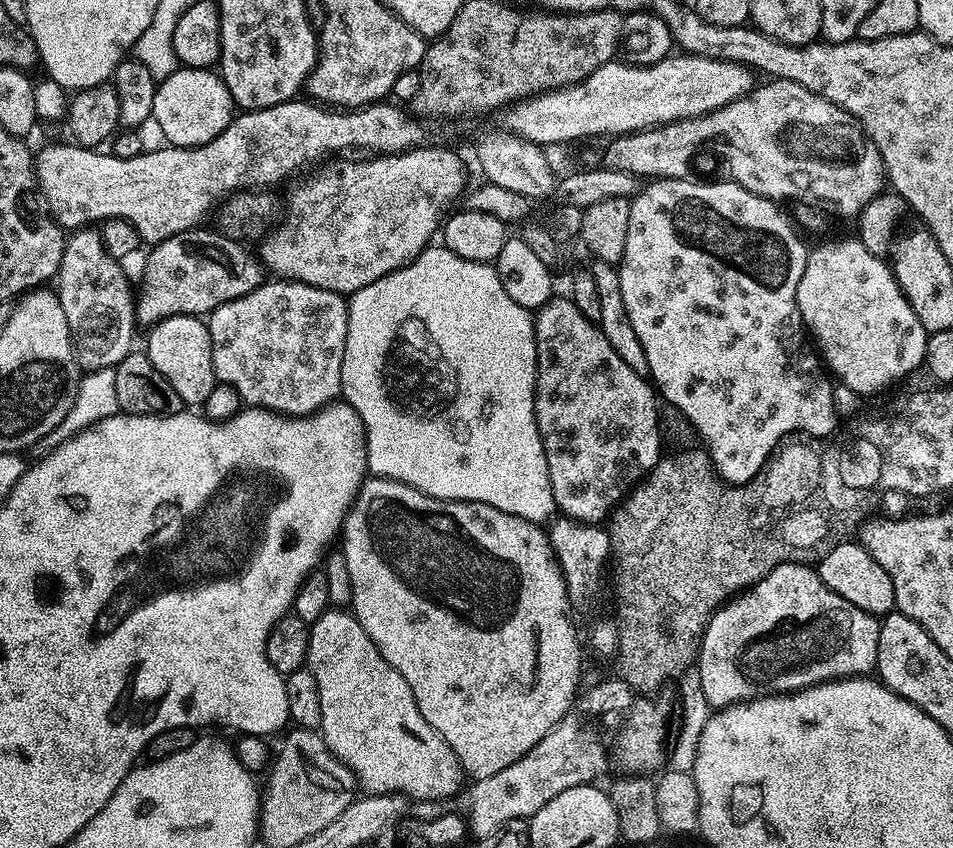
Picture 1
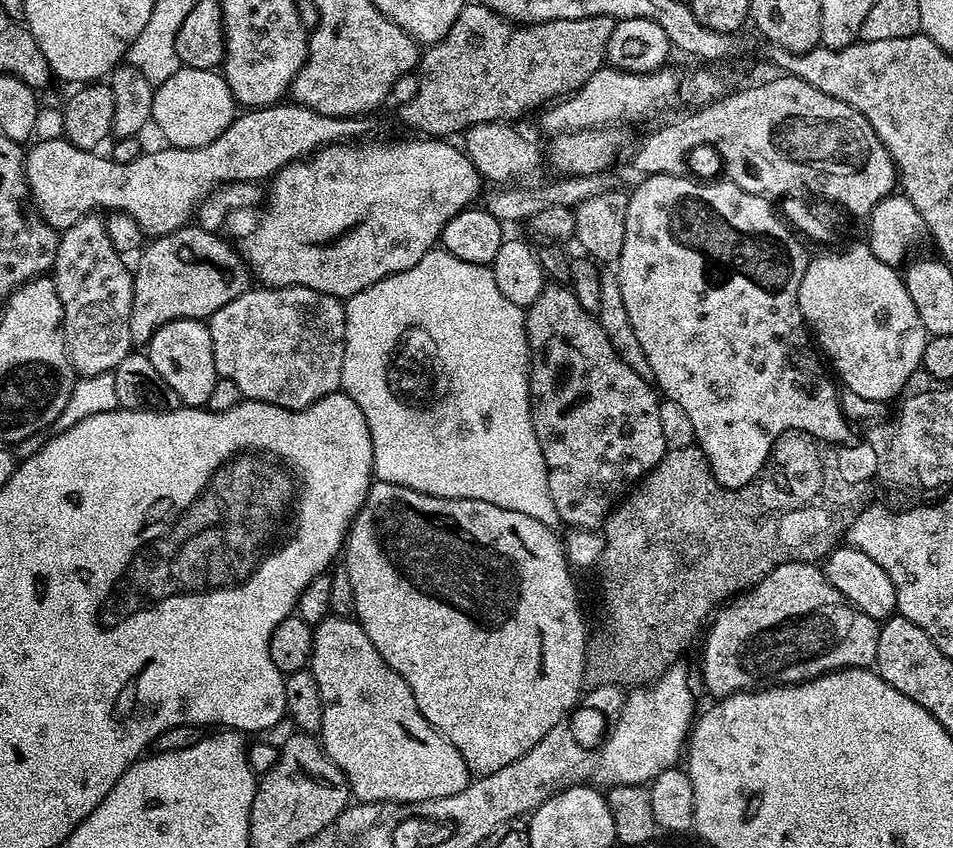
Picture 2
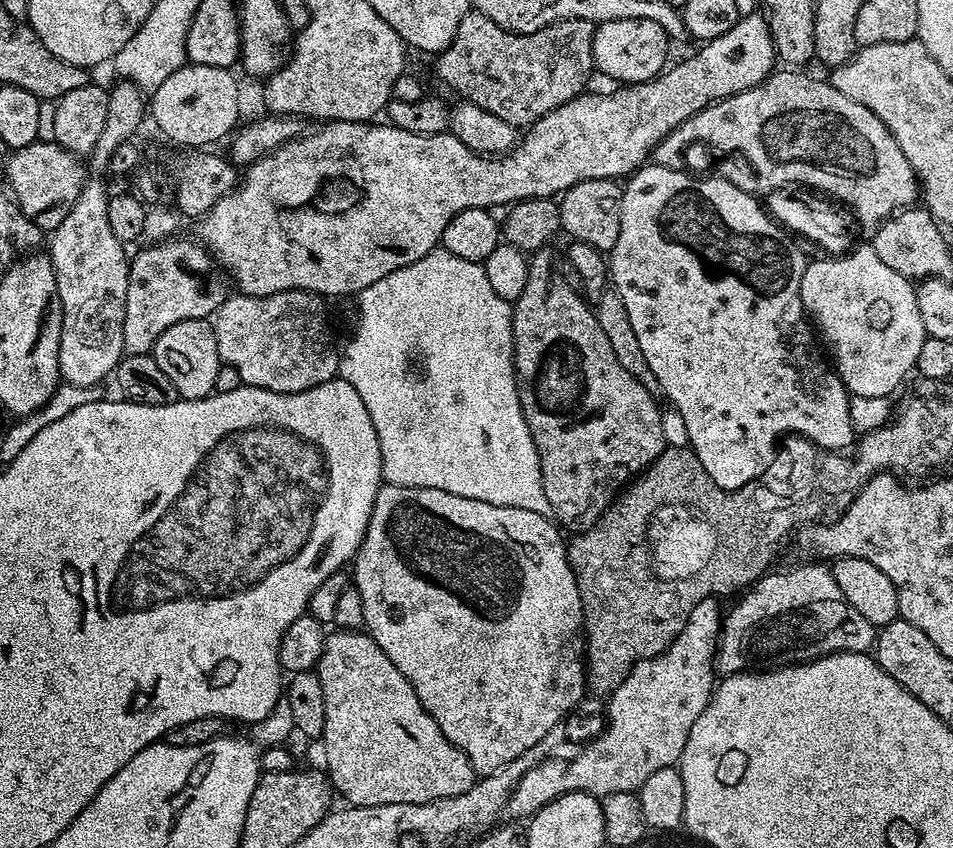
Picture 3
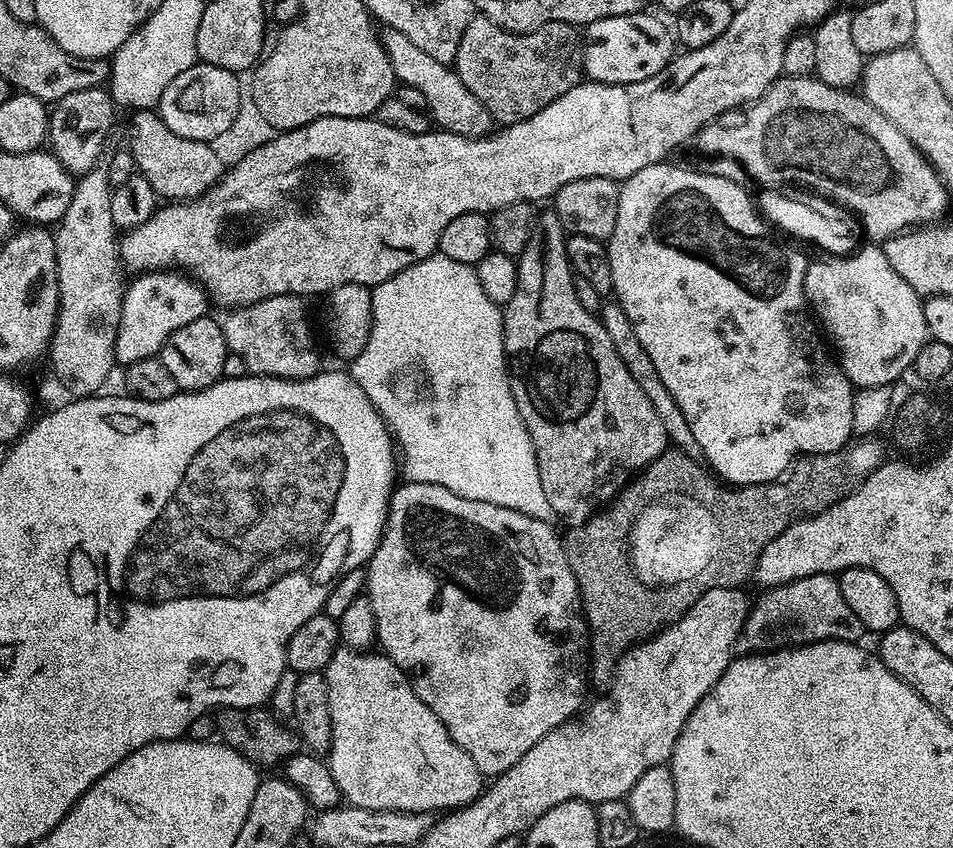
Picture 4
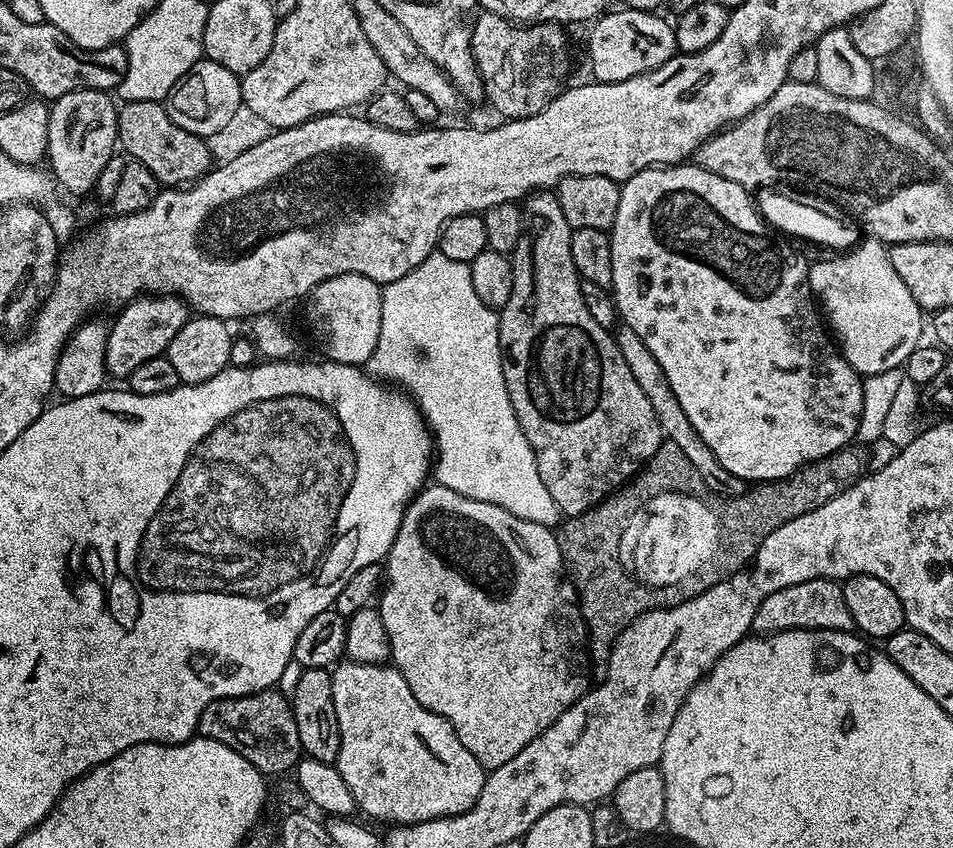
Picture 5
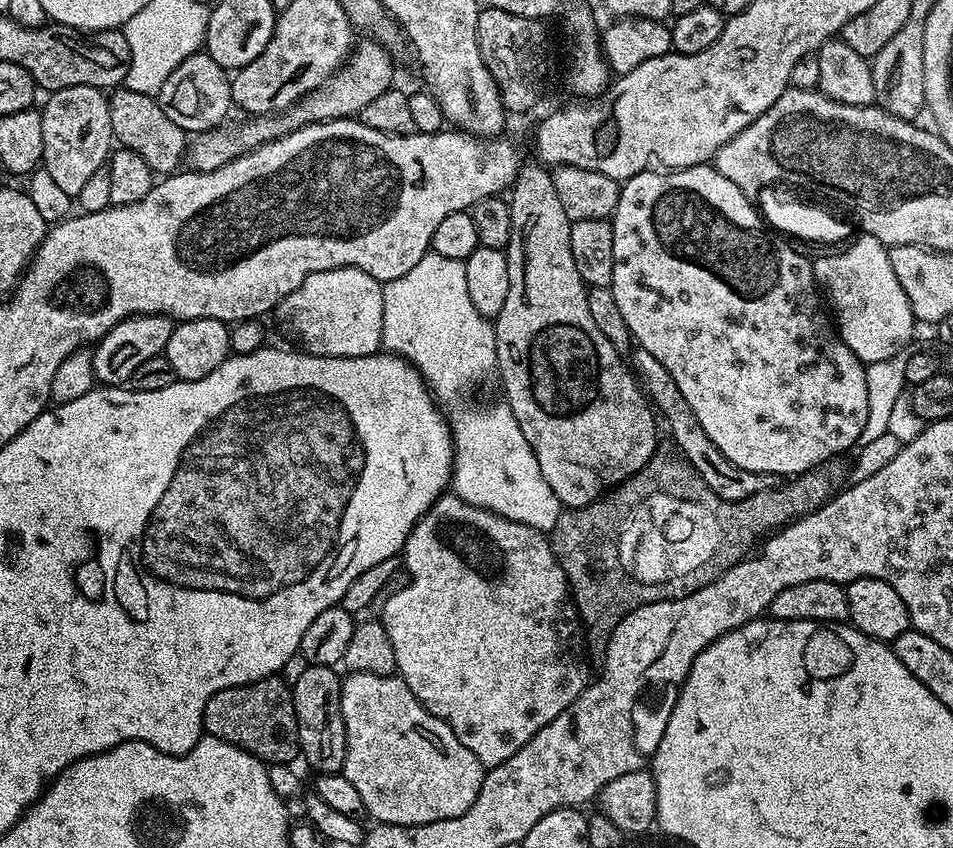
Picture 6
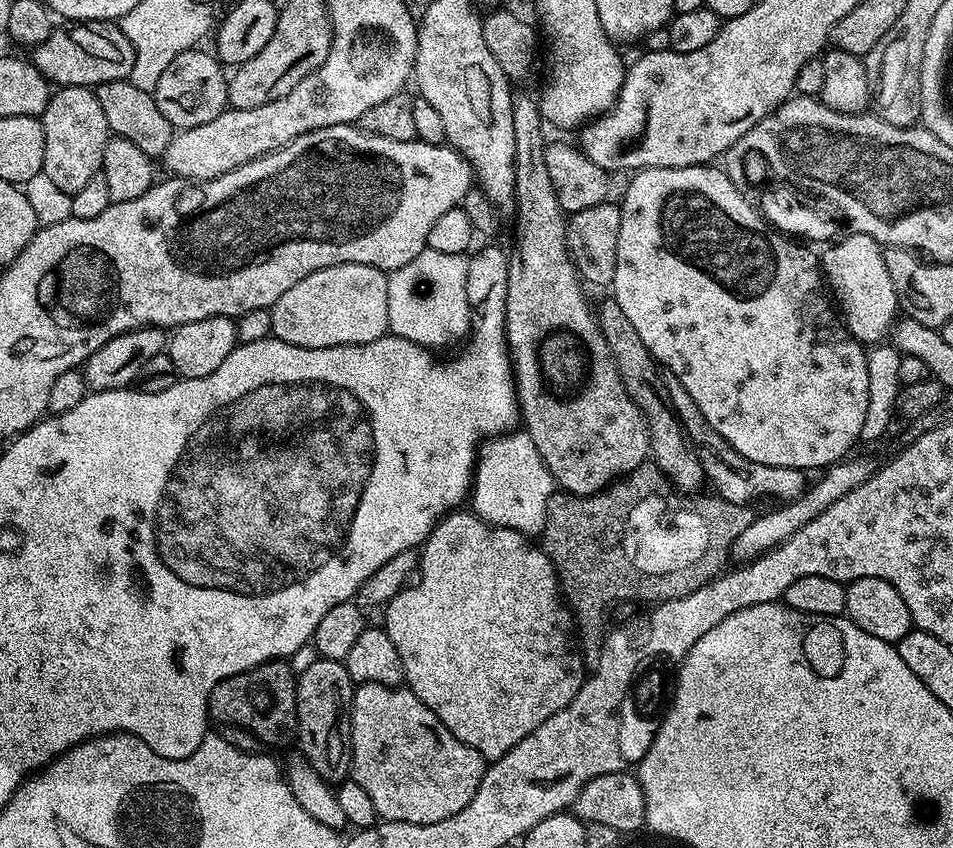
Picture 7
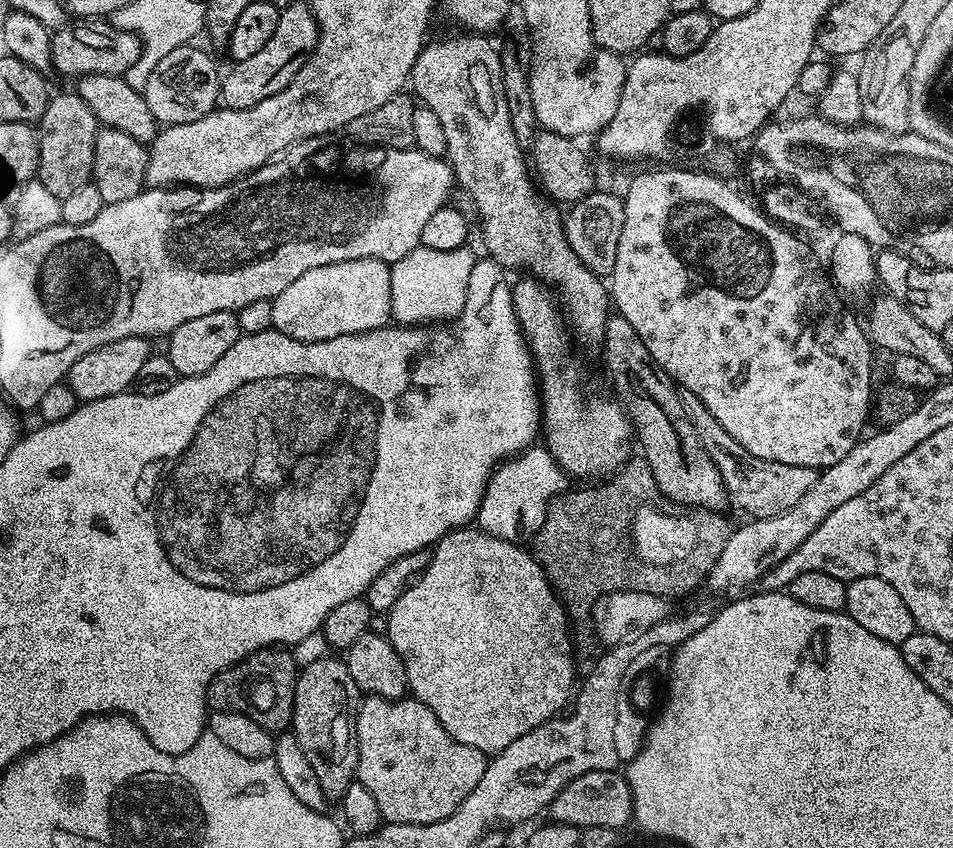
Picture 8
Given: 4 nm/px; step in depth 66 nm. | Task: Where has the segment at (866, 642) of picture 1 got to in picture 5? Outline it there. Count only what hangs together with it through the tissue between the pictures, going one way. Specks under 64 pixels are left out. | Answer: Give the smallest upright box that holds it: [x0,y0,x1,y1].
[752,580,853,634]

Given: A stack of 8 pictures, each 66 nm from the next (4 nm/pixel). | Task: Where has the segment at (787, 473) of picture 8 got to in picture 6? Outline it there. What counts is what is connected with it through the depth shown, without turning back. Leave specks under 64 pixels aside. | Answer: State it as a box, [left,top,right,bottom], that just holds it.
[631,347,773,500]

